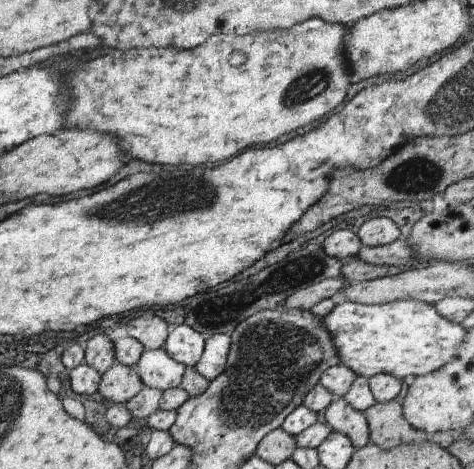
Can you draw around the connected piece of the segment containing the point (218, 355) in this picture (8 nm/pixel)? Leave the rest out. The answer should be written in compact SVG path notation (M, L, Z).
M212 334L203 343L200 359L194 369L208 381L223 373L228 361L230 338L227 334Z

